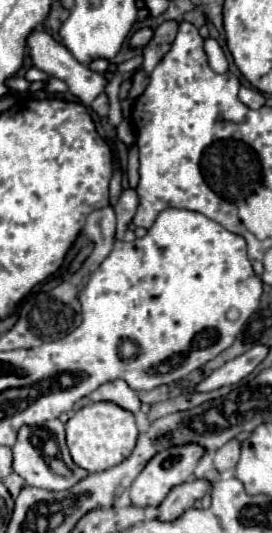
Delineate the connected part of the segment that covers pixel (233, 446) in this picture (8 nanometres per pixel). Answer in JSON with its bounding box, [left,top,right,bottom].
[213,441,241,473]

